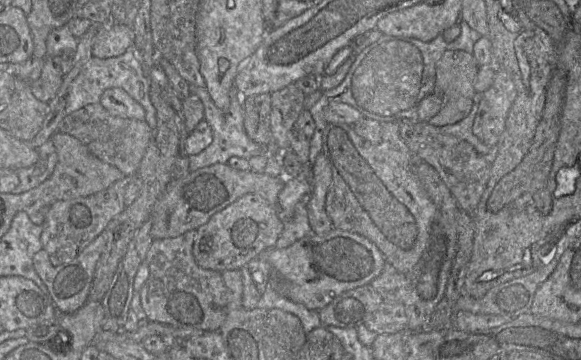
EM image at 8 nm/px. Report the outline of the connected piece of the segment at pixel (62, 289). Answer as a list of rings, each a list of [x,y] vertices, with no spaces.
[[[103,231],[87,245],[74,260],[68,263],[59,266],[52,265],[49,255],[44,248],[34,255],[34,269],[46,285],[56,309],[61,313],[74,313],[89,300],[89,293],[92,287],[97,263],[100,260],[105,247],[106,239],[105,232]]]

